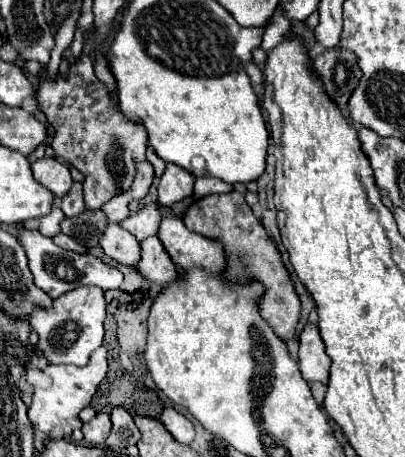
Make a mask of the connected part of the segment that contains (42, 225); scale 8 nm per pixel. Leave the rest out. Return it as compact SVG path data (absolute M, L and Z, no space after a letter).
M52 207L52 213L44 219L28 219L28 223L22 223L26 229L36 229L46 237L54 237L60 233L60 219L64 219L64 213L58 207Z

